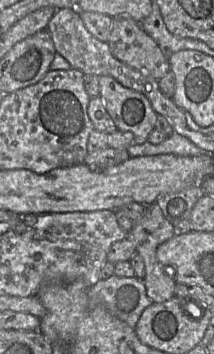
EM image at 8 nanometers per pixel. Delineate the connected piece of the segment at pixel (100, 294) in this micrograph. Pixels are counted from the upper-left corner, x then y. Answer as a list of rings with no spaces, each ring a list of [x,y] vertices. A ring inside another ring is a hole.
[[[110,276],[88,290],[92,305],[104,306],[113,316],[135,328],[143,311],[153,304],[143,280]]]

